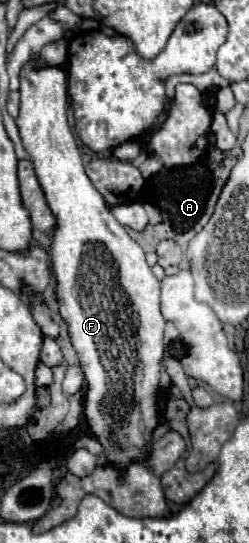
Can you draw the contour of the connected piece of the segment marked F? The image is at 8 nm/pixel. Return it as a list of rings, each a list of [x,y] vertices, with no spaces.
[[[36,55],[22,67],[20,115],[16,123],[58,225],[52,239],[52,273],[58,281],[56,293],[60,299],[60,313],[68,323],[70,339],[80,355],[80,365],[88,383],[84,417],[90,433],[106,447],[100,461],[124,469],[136,457],[148,455],[146,441],[160,419],[160,359],[164,353],[162,335],[166,325],[160,313],[160,281],[152,275],[142,247],[128,237],[126,229],[116,221],[110,209],[106,209],[102,195],[84,173],[78,145],[68,127],[68,81],[60,67],[38,67]]]

